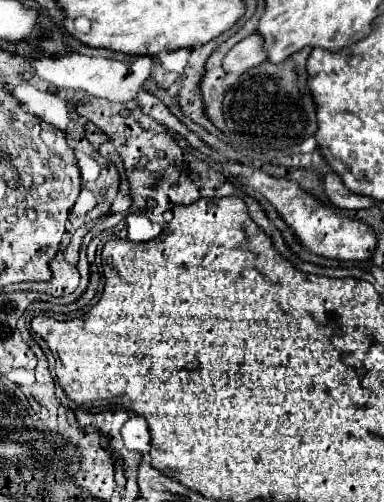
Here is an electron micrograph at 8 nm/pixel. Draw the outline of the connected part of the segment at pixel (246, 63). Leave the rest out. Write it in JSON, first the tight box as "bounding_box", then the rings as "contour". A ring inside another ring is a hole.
{"bounding_box":[224,32,266,74],"contour":[[[258,32],[250,34],[242,42],[238,42],[224,58],[224,70],[232,74],[244,74],[252,66],[258,66],[266,60],[264,50],[264,38],[260,38]]]}

